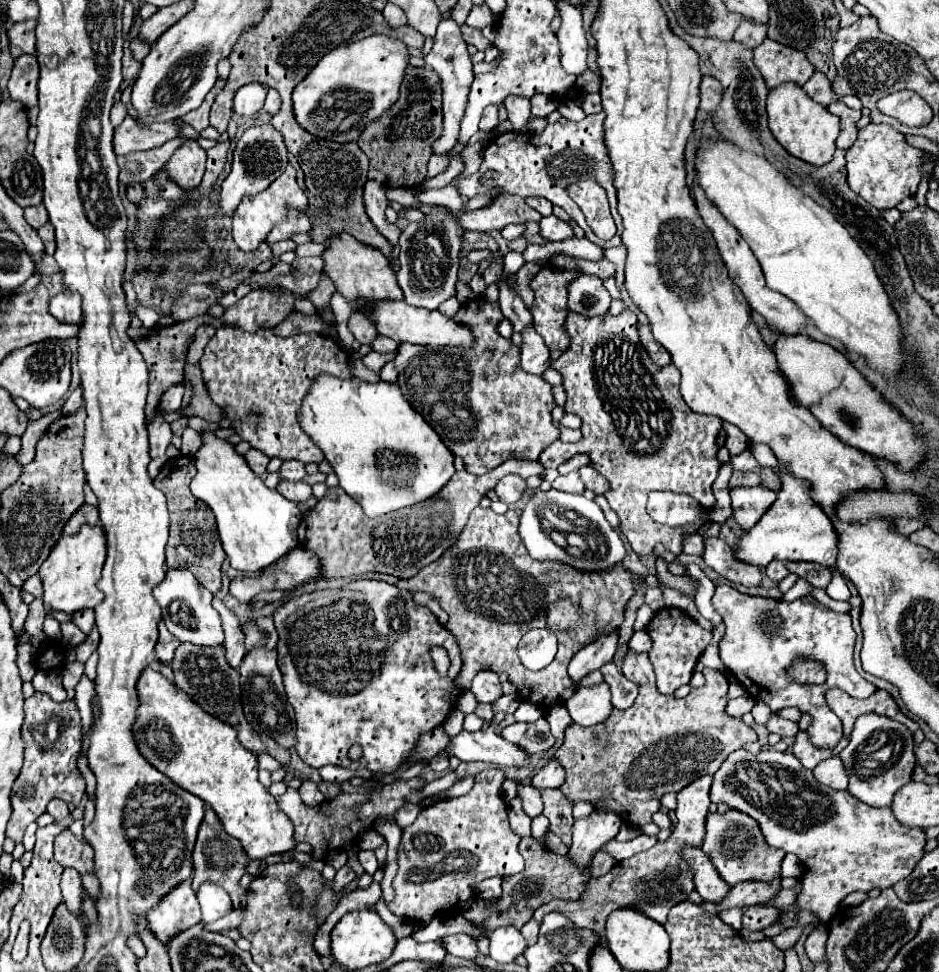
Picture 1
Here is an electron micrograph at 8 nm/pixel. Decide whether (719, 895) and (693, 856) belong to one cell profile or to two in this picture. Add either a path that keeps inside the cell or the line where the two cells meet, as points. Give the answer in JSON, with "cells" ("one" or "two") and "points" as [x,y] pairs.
{"cells":"one","points":[[701,868]]}

